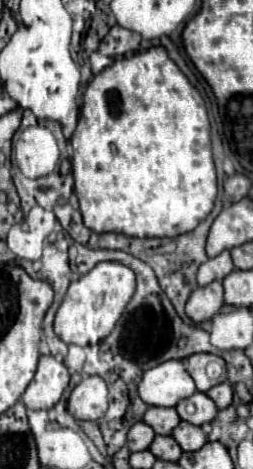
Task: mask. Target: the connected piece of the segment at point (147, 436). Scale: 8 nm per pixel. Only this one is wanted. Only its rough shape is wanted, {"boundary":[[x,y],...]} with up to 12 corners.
{"boundary":[[144,422],[128,432],[130,452],[148,450],[156,432]]}

